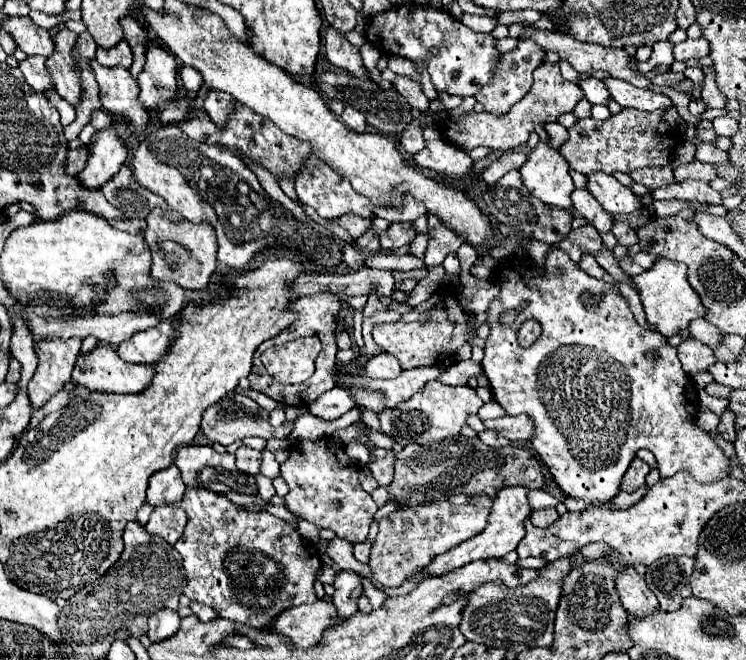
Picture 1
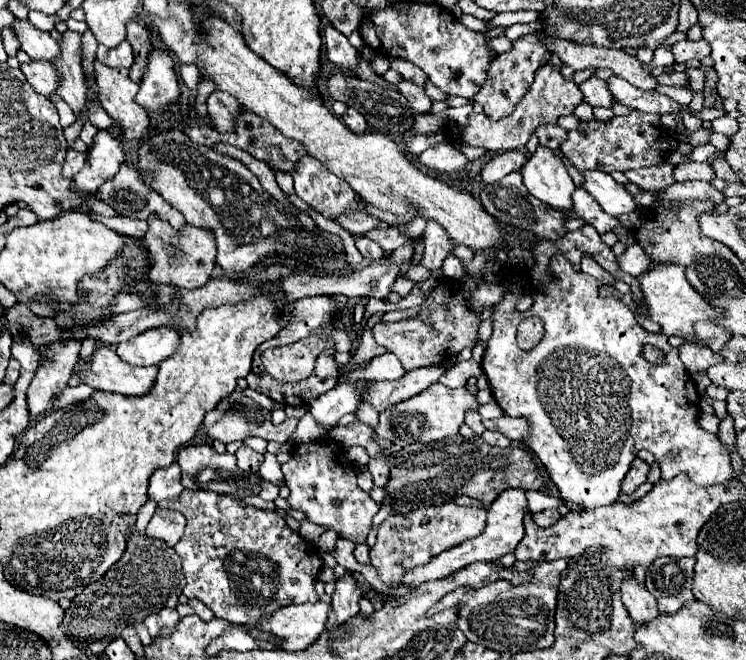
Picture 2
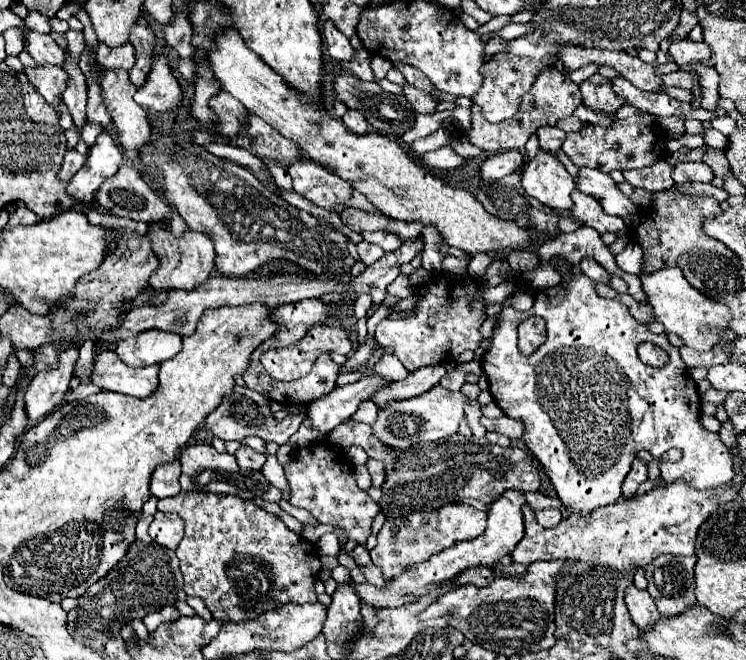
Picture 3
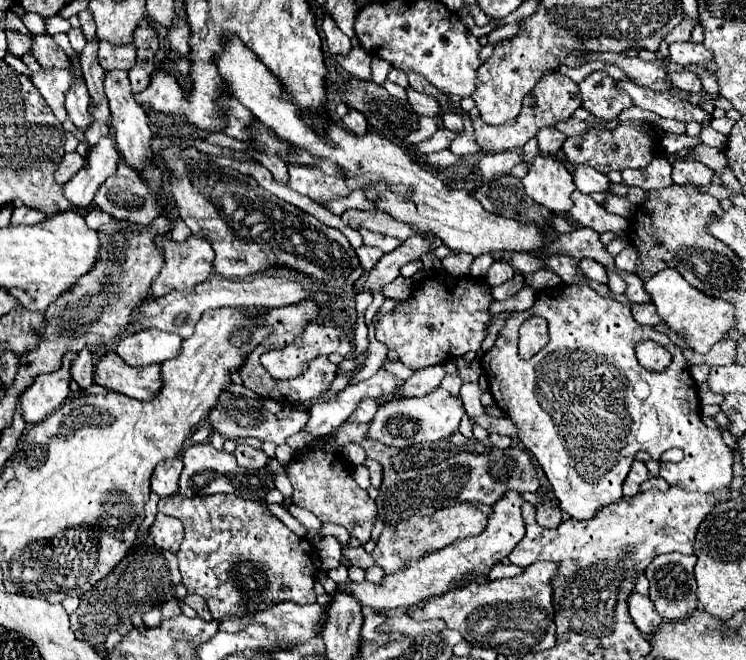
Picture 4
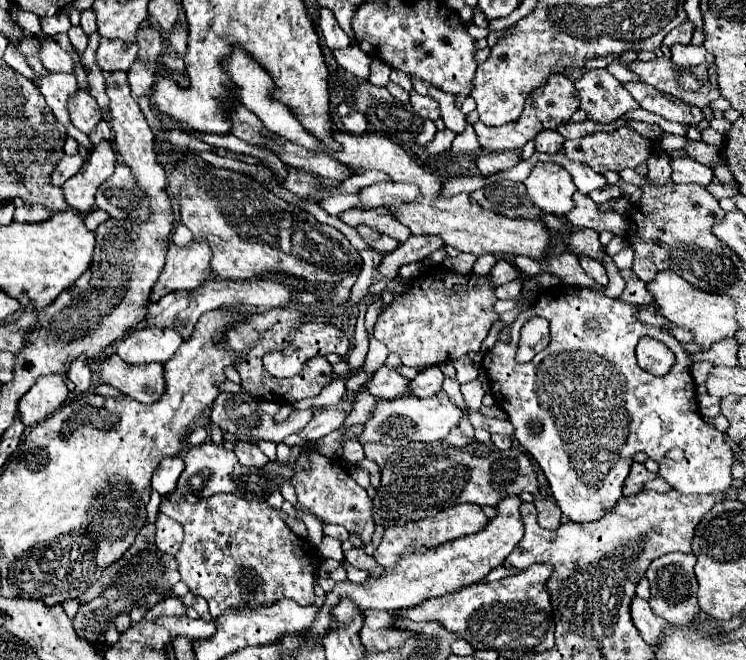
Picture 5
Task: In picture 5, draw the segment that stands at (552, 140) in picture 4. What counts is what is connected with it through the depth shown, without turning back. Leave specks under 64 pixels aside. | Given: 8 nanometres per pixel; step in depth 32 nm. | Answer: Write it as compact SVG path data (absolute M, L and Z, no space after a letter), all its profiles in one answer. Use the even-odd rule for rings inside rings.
M544 130L534 138L534 146L536 152L546 152L546 154L556 154L564 144L564 138L558 132L552 130Z

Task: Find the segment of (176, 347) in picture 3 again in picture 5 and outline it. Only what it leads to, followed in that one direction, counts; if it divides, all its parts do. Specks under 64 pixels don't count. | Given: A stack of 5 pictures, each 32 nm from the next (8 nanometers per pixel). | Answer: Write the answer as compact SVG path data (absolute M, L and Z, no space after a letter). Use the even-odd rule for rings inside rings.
M138 328L136 332L130 332L124 336L124 340L118 342L116 354L126 364L150 364L150 362L166 362L170 360L184 338L170 330L170 328Z

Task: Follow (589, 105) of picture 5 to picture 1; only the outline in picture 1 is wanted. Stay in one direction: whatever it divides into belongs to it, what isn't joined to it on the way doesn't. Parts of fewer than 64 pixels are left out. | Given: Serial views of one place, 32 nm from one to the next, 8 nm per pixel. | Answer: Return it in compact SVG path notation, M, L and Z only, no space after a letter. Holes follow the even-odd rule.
M588 78L582 82L582 90L584 90L584 98L590 104L608 104L610 102L610 92L606 90L604 82L596 80L596 78Z

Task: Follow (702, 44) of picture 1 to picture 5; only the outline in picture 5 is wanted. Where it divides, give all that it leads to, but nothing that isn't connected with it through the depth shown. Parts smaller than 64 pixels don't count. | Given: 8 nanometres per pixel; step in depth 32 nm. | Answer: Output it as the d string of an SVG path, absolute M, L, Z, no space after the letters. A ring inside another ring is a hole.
M678 46L672 48L672 60L682 66L682 68L692 68L698 64L706 64L712 66L714 64L714 56L704 48L704 46Z

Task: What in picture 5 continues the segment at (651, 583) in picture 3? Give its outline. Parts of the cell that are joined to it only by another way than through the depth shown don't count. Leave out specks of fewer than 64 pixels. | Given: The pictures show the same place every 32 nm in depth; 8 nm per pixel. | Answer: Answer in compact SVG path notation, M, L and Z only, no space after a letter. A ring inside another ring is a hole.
M672 552L654 560L646 572L646 578L650 582L650 608L652 612L656 612L656 616L664 618L668 624L688 626L696 620L696 616L700 616L700 608L696 602L698 584L694 578L694 564L696 564L694 554Z

